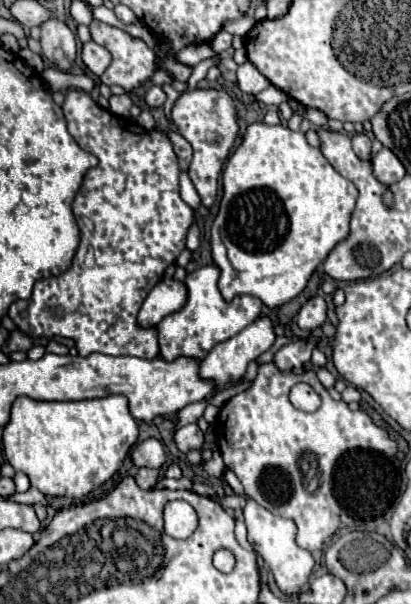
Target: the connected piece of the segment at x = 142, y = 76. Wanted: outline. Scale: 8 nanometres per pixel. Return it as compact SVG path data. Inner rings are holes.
M92 20L92 24L88 26L90 28L90 34L92 34L92 40L100 46L104 46L110 54L112 54L112 64L108 66L108 70L100 76L100 82L112 86L112 84L118 84L122 86L126 92L134 90L140 82L144 82L146 78L150 78L154 74L154 60L158 58L154 50L150 50L142 40L138 38L132 38L130 34L118 30L118 28L112 28L108 24L102 24L98 20Z

